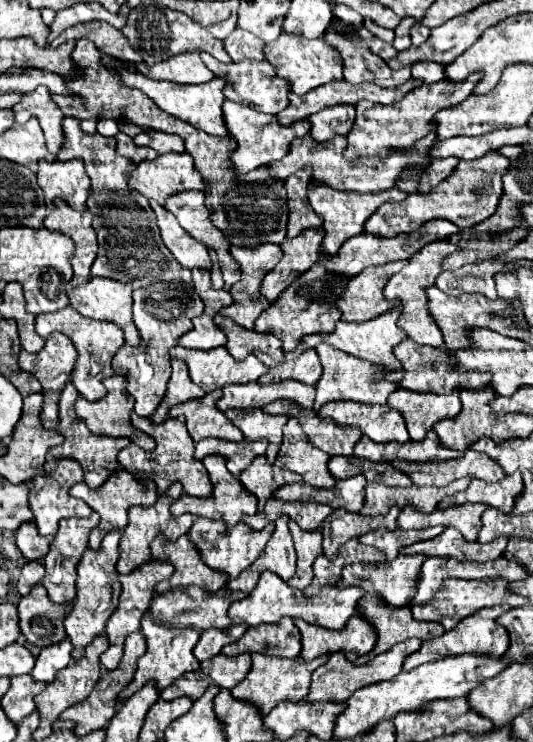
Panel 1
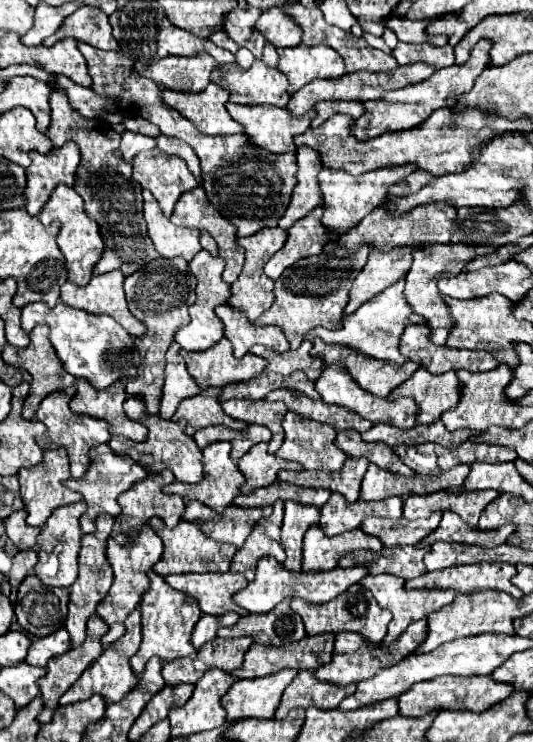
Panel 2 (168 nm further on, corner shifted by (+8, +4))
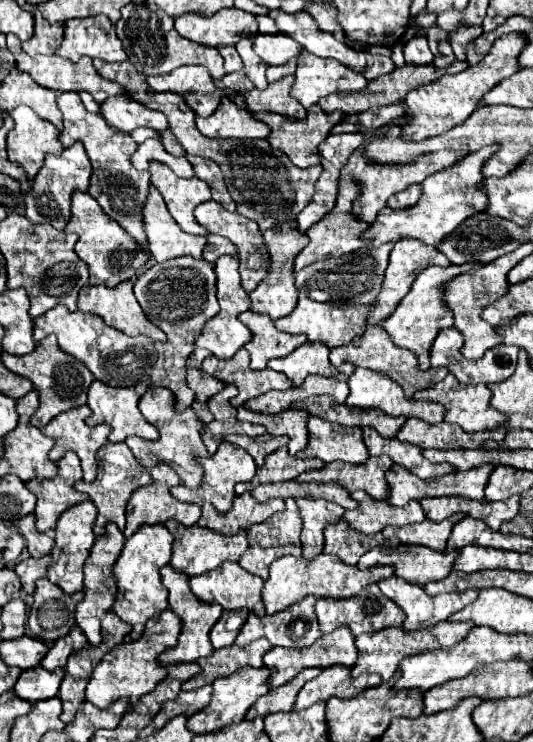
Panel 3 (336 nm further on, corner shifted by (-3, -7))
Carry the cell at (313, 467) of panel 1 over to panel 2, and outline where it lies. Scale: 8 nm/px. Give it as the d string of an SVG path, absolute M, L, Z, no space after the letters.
M287 412L285 420L283 420L283 428L285 428L285 442L277 452L279 458L297 460L303 464L305 470L325 470L325 472L339 470L343 466L343 462L347 460L345 452L341 452L341 448L337 448L337 444L335 444L335 436L337 436L335 428L329 428L321 422L303 418L295 412Z

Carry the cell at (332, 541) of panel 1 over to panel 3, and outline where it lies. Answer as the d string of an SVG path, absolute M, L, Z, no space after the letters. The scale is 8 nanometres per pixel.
M354 491L350 497L358 503L358 507L346 511L342 521L348 523L350 529L362 535L380 533L388 525L404 527L412 523L422 523L426 519L418 501L412 501L406 507L398 509L398 507L388 507L386 501L374 503L372 499L368 499L368 495L364 495L364 491Z

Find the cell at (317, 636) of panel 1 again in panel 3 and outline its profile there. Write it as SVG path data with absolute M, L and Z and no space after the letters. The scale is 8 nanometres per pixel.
M368 585L360 595L354 595L352 599L342 599L342 601L330 601L330 599L318 599L316 601L316 617L320 623L320 631L324 635L332 633L338 627L348 627L352 635L360 633L376 633L388 627L402 627L404 623L404 611L400 611L394 603L388 603L384 595L380 595L378 585Z

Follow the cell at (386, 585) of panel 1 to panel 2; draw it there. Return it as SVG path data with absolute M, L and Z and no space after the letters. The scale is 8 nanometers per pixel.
M397 546L397 548L381 548L381 552L369 552L369 550L355 550L339 560L341 568L351 566L367 566L369 574L383 574L389 572L393 576L399 576L403 580L423 576L427 572L423 564L423 556L429 552L429 548L417 548L417 546Z

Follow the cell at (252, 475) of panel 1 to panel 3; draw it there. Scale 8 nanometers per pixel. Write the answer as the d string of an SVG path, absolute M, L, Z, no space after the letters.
M284 447L266 457L264 465L256 471L256 477L246 485L246 489L254 489L256 485L264 485L264 483L292 481L304 471L316 471L322 467L324 463L320 463L320 459L298 459L298 457L288 455Z

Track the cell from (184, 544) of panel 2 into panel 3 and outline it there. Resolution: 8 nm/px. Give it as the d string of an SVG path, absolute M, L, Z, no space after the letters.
M168 521L166 527L174 535L170 565L172 565L174 571L184 573L188 577L214 571L226 561L238 561L244 555L244 551L248 549L248 539L246 539L244 531L240 531L238 535L228 537L228 535L220 535L220 533L216 533L212 529L204 529L204 527L198 527L198 525L180 527L180 523L176 523L176 521Z

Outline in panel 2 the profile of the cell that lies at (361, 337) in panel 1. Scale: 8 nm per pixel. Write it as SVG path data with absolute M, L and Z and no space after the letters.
M397 280L393 286L389 286L385 292L381 292L379 296L371 298L369 302L365 302L357 312L353 312L351 316L345 316L343 326L339 330L325 330L325 328L315 328L311 330L305 340L313 340L313 338L323 338L329 344L343 344L349 346L353 350L365 352L373 358L379 360L387 360L387 362L395 362L395 364L405 364L407 356L403 356L399 352L399 338L401 332L409 326L409 324L425 324L423 316L417 316L409 304L405 304L405 280Z

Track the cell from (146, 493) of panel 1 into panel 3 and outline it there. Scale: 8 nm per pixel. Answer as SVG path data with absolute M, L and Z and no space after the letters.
M106 443L100 451L98 451L98 461L100 461L100 467L98 467L98 475L92 483L84 483L84 481L78 481L76 483L76 491L80 493L86 493L92 503L98 507L98 517L94 521L94 533L96 535L102 535L104 533L104 527L106 523L116 523L120 527L120 531L124 529L126 525L126 517L124 517L124 511L126 511L126 503L130 499L130 495L144 487L144 485L150 485L152 483L152 477L148 473L148 469L144 469L136 457L132 455L132 451L128 451L128 445L126 443Z

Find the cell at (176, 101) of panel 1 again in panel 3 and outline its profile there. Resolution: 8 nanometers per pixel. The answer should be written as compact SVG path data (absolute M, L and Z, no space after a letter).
M222 97L218 109L210 117L196 117L196 125L202 135L210 139L256 139L268 137L268 127L252 119L252 115L240 109L230 97Z

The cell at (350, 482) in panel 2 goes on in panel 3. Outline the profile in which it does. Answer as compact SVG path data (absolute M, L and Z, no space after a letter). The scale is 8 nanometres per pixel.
M386 455L370 457L364 465L348 465L348 463L328 463L326 465L326 481L338 483L346 491L366 491L374 501L384 501L388 495L384 483L384 471L392 467L392 459Z

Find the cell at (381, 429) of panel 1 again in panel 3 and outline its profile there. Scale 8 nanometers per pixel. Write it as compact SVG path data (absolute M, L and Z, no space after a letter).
M356 369L350 379L348 379L348 387L350 387L350 395L346 399L348 407L358 407L358 409L382 409L386 415L390 417L416 417L422 419L430 425L440 423L444 419L444 407L436 407L432 403L424 403L424 401L410 401L404 399L404 393L400 389L398 383L392 383L386 375L374 373L374 371L364 371L364 369Z

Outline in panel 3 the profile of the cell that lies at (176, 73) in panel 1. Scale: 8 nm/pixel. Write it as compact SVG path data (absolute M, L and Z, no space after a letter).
M200 65L180 67L160 77L146 77L146 83L152 91L178 93L188 103L188 107L192 107L192 111L200 117L212 115L220 105L222 95L226 95L226 91L214 85L214 79L208 69Z

